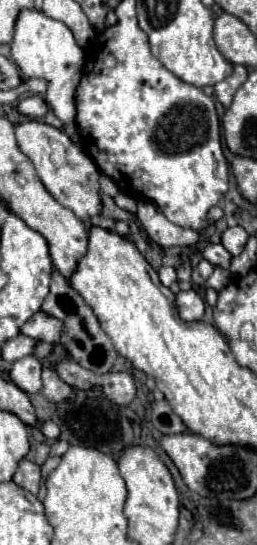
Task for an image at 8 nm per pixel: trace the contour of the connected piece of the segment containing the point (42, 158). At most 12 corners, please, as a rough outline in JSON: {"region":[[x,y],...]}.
{"region":[[16,125],[44,187],[80,221],[102,213],[102,173],[64,131]]}

